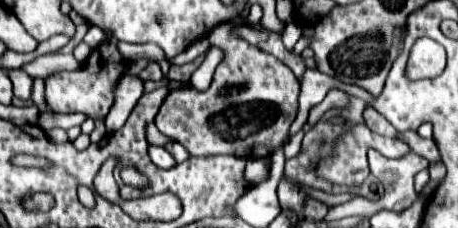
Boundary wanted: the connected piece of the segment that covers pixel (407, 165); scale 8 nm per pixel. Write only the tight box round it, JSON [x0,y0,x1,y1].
[363,149,429,212]

